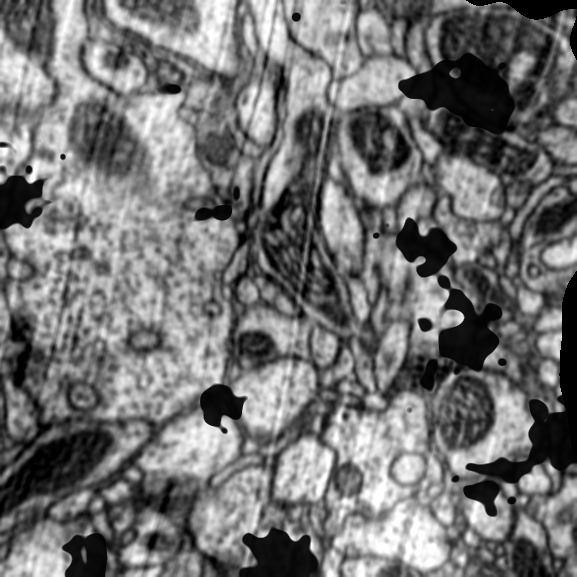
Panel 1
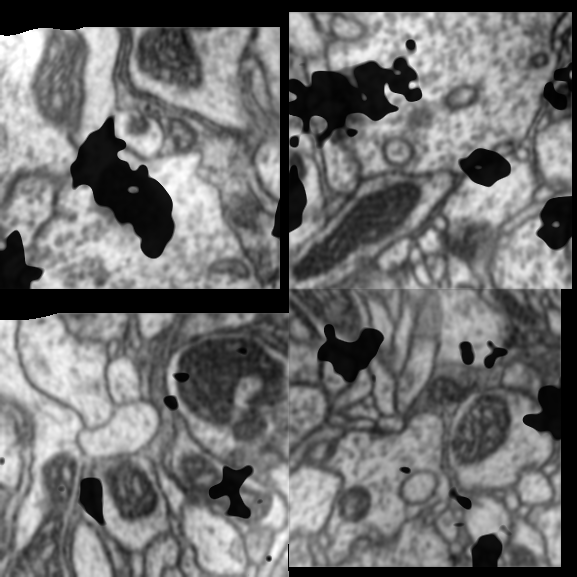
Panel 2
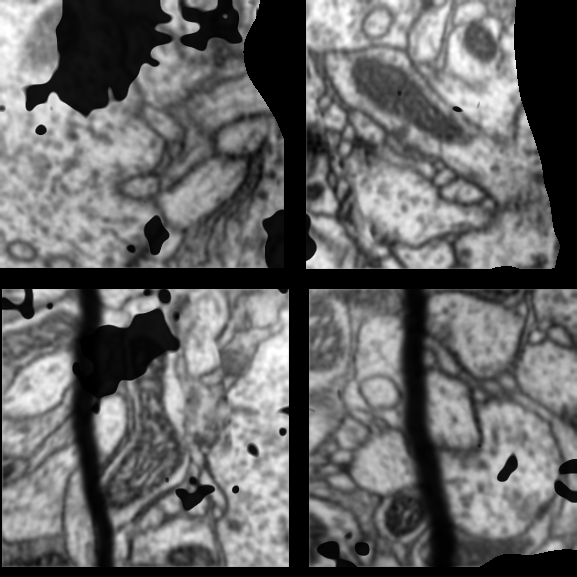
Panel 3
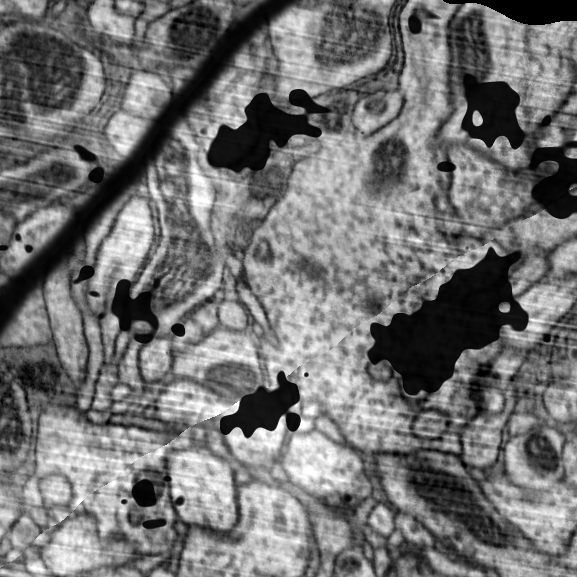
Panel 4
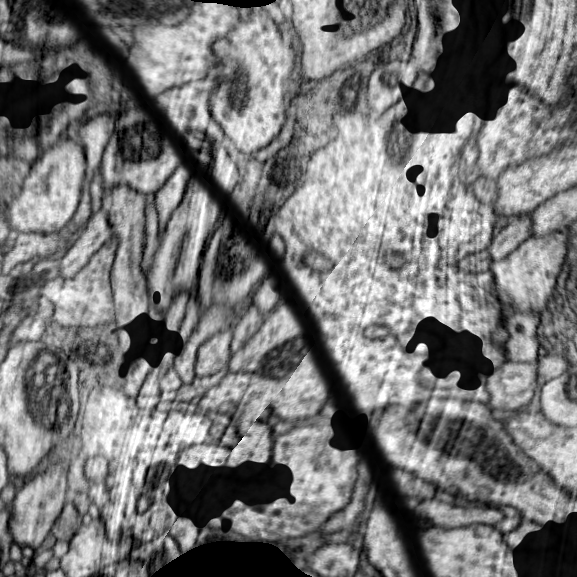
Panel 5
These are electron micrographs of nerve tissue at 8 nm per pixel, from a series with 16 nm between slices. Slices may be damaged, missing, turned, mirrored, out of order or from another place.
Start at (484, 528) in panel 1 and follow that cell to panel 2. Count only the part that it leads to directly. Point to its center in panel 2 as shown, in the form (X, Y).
(486, 519)

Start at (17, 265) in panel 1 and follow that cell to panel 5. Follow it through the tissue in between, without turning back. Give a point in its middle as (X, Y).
(480, 262)

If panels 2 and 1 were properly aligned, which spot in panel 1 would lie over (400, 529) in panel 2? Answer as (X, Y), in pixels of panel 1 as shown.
(392, 509)

